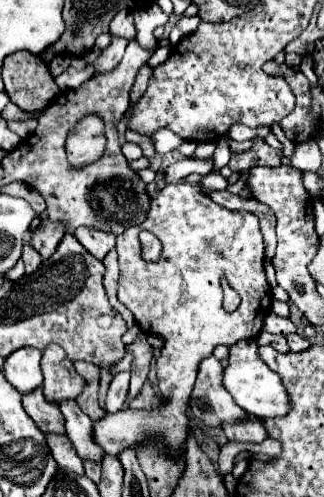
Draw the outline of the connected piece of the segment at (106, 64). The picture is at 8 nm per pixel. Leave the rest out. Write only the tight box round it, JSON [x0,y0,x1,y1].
[91,35,129,73]

